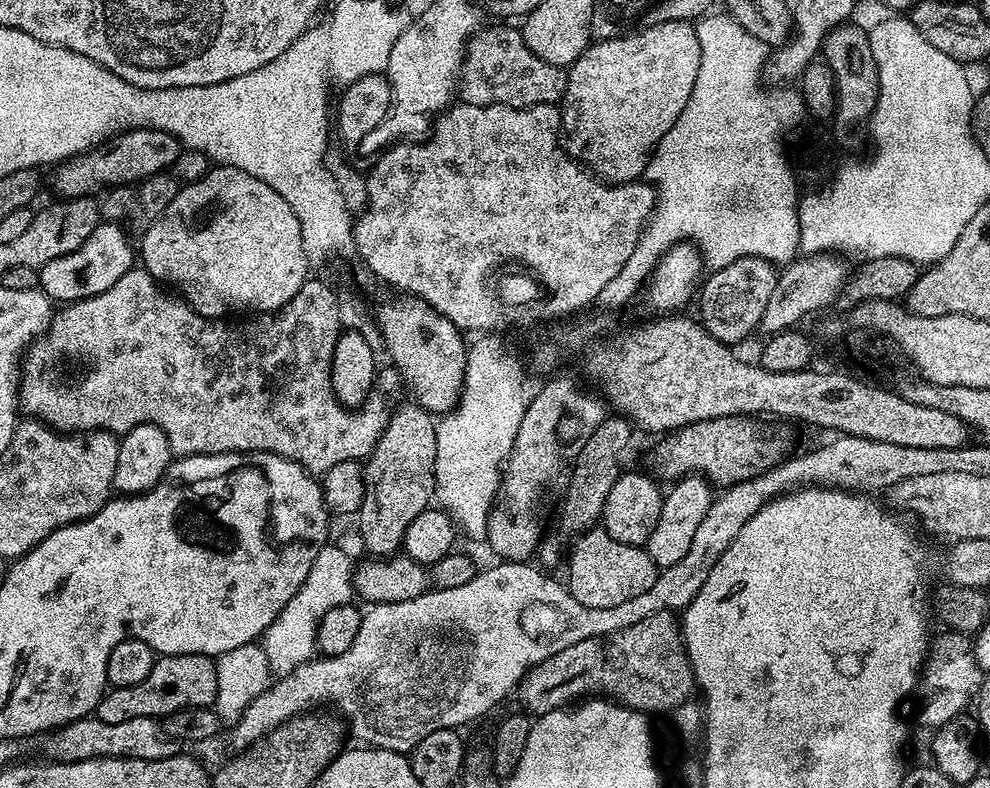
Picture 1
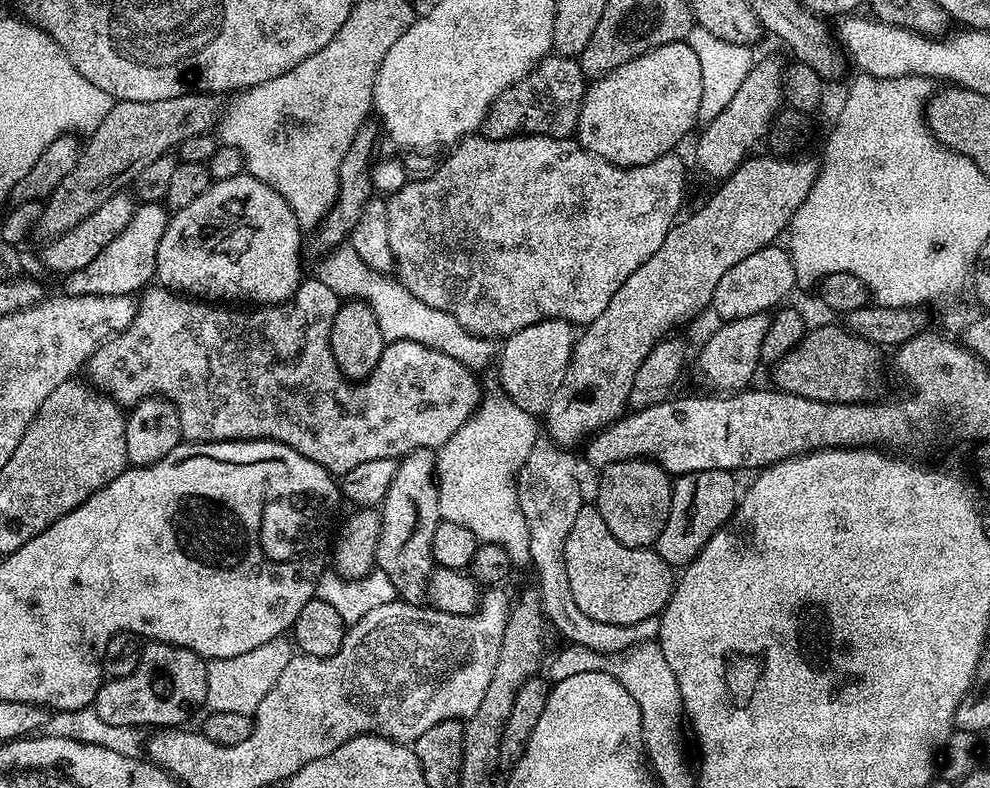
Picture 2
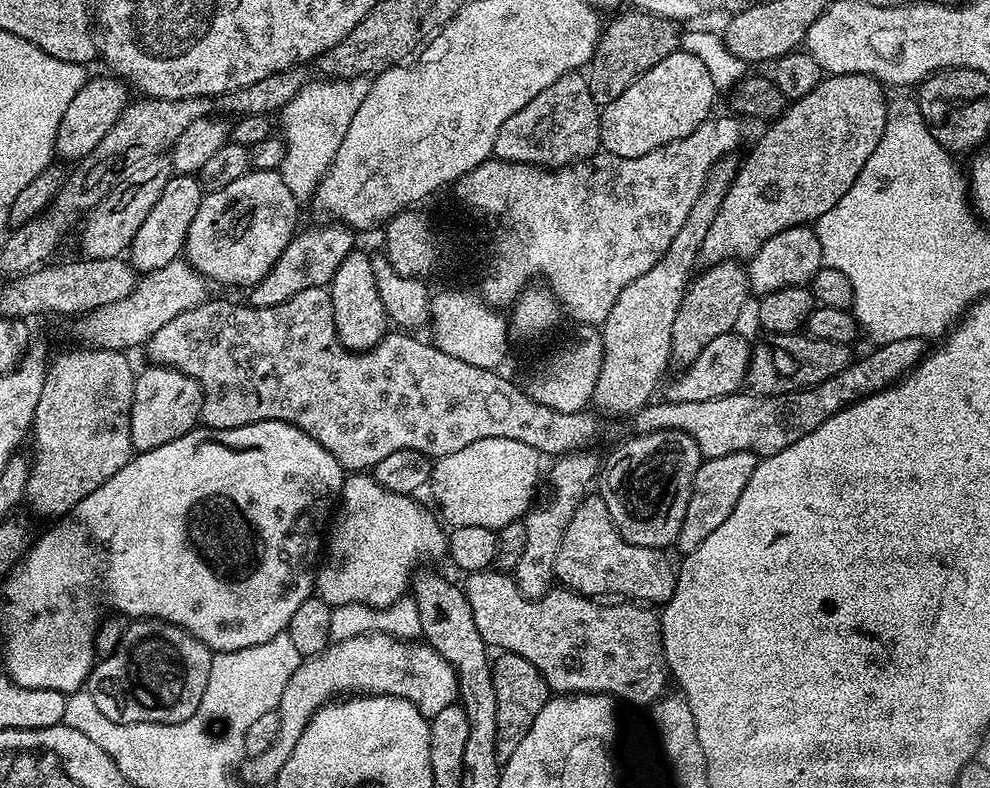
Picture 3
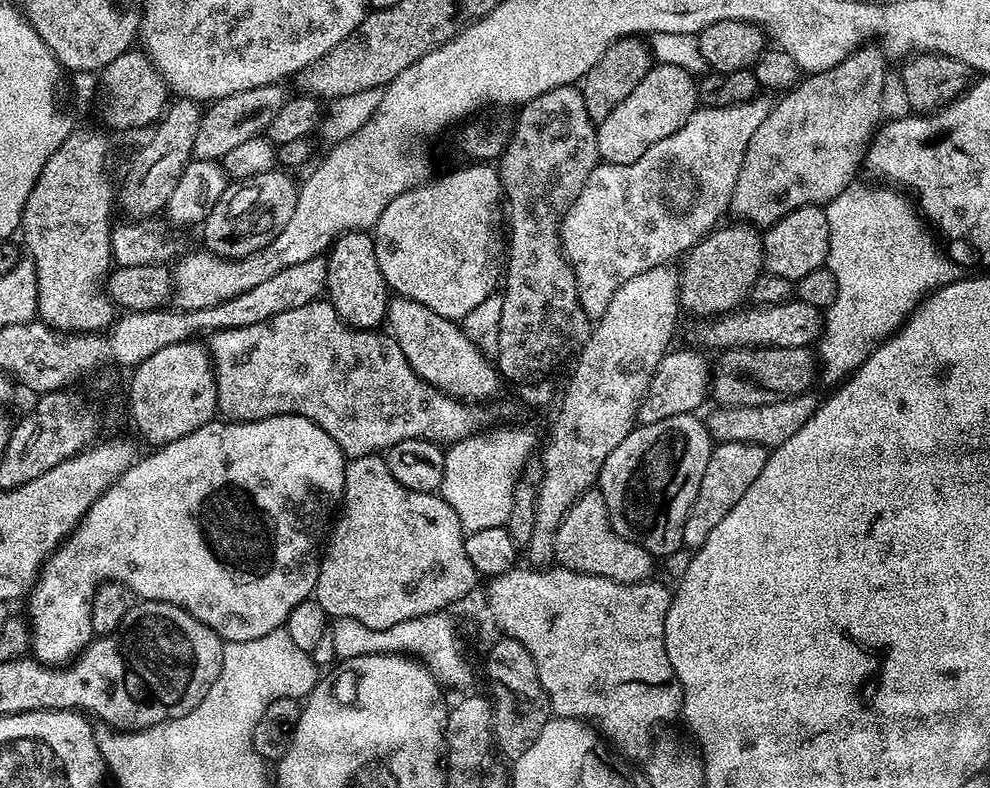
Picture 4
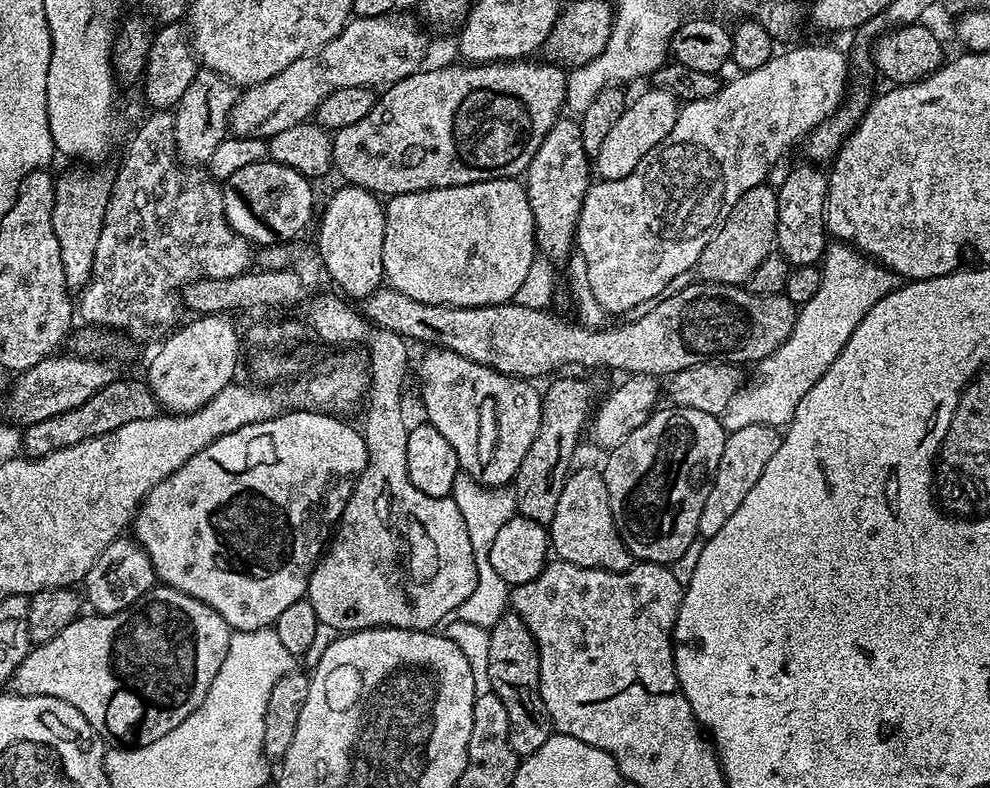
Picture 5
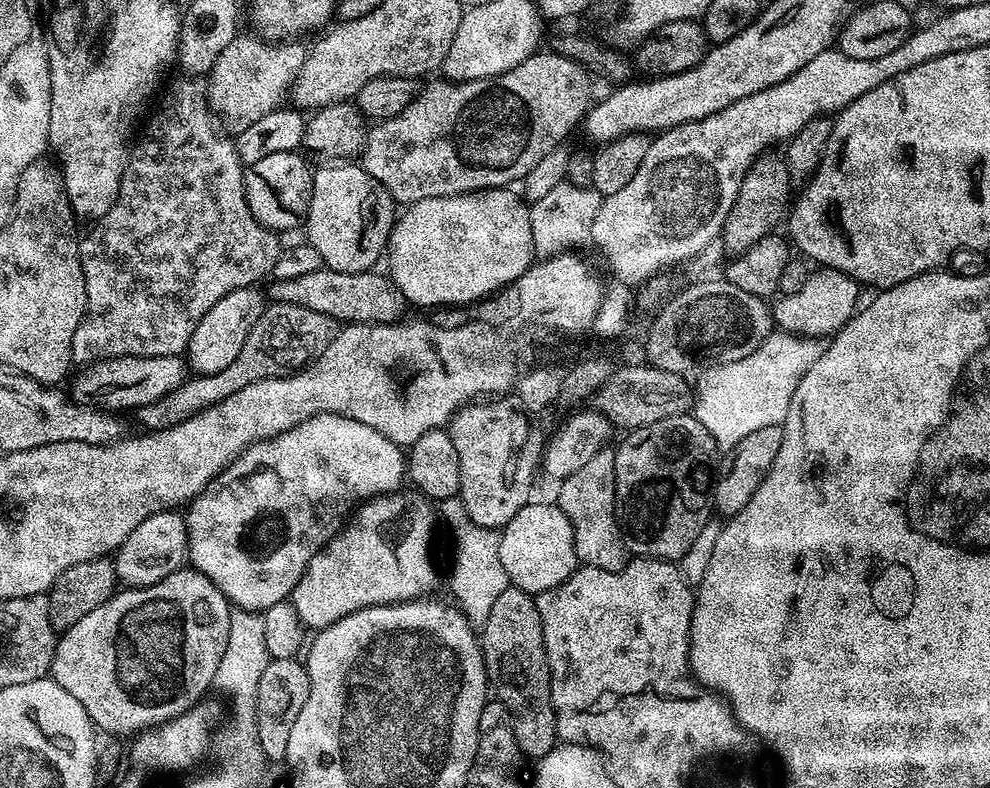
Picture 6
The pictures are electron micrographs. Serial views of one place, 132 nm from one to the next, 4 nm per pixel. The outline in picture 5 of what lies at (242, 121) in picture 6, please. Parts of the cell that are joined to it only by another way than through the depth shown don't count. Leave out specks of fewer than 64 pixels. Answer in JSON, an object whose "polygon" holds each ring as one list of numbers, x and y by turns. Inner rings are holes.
{"polygon":[[197,71,194,82,186,86,186,94,176,103,174,109,174,142,176,155,185,166,204,166,218,150,218,146,229,135,228,115,234,106,237,89,219,76,217,72]]}

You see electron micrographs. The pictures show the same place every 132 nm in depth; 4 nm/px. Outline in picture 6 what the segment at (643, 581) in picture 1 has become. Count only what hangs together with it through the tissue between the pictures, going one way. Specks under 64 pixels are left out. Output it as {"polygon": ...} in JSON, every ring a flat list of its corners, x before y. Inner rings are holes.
{"polygon":[[603,448,586,466,574,470,559,481,560,500,558,506,574,530,574,550,581,565,598,570,617,572,628,565,630,553,624,544,624,535,616,521,616,475,614,474,615,451]]}

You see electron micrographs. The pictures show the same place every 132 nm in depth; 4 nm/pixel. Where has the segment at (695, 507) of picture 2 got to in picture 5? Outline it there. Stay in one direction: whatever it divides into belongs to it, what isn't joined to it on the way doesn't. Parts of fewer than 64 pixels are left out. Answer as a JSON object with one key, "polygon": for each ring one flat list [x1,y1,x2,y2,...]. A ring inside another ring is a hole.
{"polygon":[[751,424,742,426,742,430,727,433,722,450,722,462,718,462,718,470,706,494,706,506,702,506,702,518,698,518,701,537,707,538,718,534,718,530,722,530,722,526,726,526,726,521,734,515,734,510,742,506,754,482,758,482,766,462,774,458,774,450,778,450,781,435,781,429,772,428,768,424]]}

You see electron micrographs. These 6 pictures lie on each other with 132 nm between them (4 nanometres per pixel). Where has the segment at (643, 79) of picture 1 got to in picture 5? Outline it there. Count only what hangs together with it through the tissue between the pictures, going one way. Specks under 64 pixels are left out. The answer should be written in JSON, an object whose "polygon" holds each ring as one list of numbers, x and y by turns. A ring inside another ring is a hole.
{"polygon":[[649,87,647,91,633,104,631,101,625,107,622,118,614,122,614,130,610,130,610,134,602,142,602,150,598,150,594,157,594,172,595,175,597,172,600,180,626,178,626,174,630,174,634,166,638,166,641,158,650,150,654,150,654,146,658,146,662,138,670,134,670,130,674,130,674,122,681,110,681,105,674,94,654,87]]}

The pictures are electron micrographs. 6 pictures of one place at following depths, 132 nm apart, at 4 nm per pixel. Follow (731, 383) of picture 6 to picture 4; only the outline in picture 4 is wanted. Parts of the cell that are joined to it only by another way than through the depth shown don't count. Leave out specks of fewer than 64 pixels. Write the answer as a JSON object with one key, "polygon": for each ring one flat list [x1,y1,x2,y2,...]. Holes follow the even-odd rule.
{"polygon":[[882,186,872,187,876,188,848,188,824,208,830,222,830,246,826,266,834,274,834,282,838,282,838,294,822,316,818,360,822,365,822,376,832,386,839,385,845,377,855,372,877,344,903,325,928,293,935,292,944,284,952,283,958,276,955,266,936,249,931,236,933,233,918,215,913,201,899,191,887,190]]}

